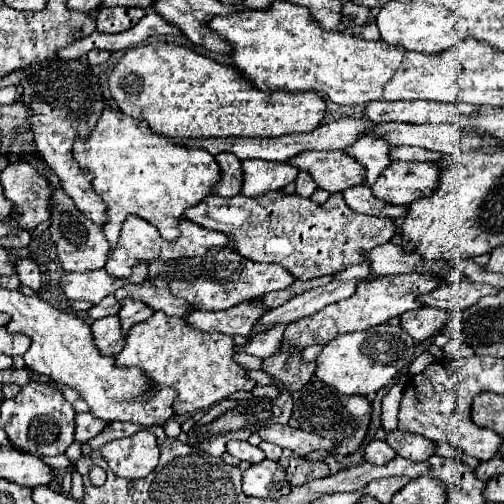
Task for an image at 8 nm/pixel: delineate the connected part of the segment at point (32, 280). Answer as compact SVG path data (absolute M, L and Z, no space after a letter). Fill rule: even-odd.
M18 256L14 266L16 266L16 274L18 274L20 282L22 282L24 286L34 288L34 290L38 292L38 290L40 290L40 280L42 280L40 270L38 270L38 264L36 264L34 260L30 260L30 258Z

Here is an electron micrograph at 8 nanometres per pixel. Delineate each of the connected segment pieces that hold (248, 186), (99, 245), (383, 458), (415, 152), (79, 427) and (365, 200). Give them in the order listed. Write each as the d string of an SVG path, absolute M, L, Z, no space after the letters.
M246 160L244 162L244 184L242 196L264 196L266 192L282 190L296 180L298 170L286 162L268 160Z
M62 186L52 188L52 196L50 196L50 240L56 244L58 260L66 272L98 270L104 266L110 250L110 244L102 228L98 228L98 224L86 218L84 212L78 212L76 204L70 200L70 196L66 196Z
M372 440L372 442L366 446L366 452L364 452L364 460L370 462L370 464L386 464L386 462L390 462L394 456L396 456L394 448L390 448L384 440Z
M392 148L390 158L392 160L438 160L442 154L432 152L432 150L422 150L422 148Z
M76 414L76 442L86 444L90 438L104 430L106 422L96 418L94 414Z
M356 186L356 188L346 188L346 192L342 192L348 208L352 208L354 212L360 214L370 214L370 216L382 216L382 218L398 218L404 216L406 210L402 206L394 206L394 204L386 204L378 198L372 196L368 186Z

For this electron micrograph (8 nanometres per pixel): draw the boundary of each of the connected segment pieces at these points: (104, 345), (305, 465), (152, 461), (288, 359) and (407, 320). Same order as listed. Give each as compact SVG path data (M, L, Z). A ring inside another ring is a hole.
M116 316L96 320L92 324L92 338L102 356L118 354L124 344L124 334L120 332L120 320Z
M294 456L292 458L292 470L288 470L288 476L292 478L290 480L292 486L302 486L302 484L306 484L310 480L328 476L328 466L322 460L310 462L310 460L300 460L300 458Z
M140 430L128 438L112 440L100 452L116 476L130 480L148 476L158 464L156 436L148 430Z
M282 350L266 358L262 370L272 378L278 378L288 392L294 392L308 384L308 380L314 376L314 362L304 362L300 352Z
M418 308L412 312L406 312L400 316L402 328L416 340L422 342L430 336L434 336L444 322L450 320L450 314L446 310L438 308Z

